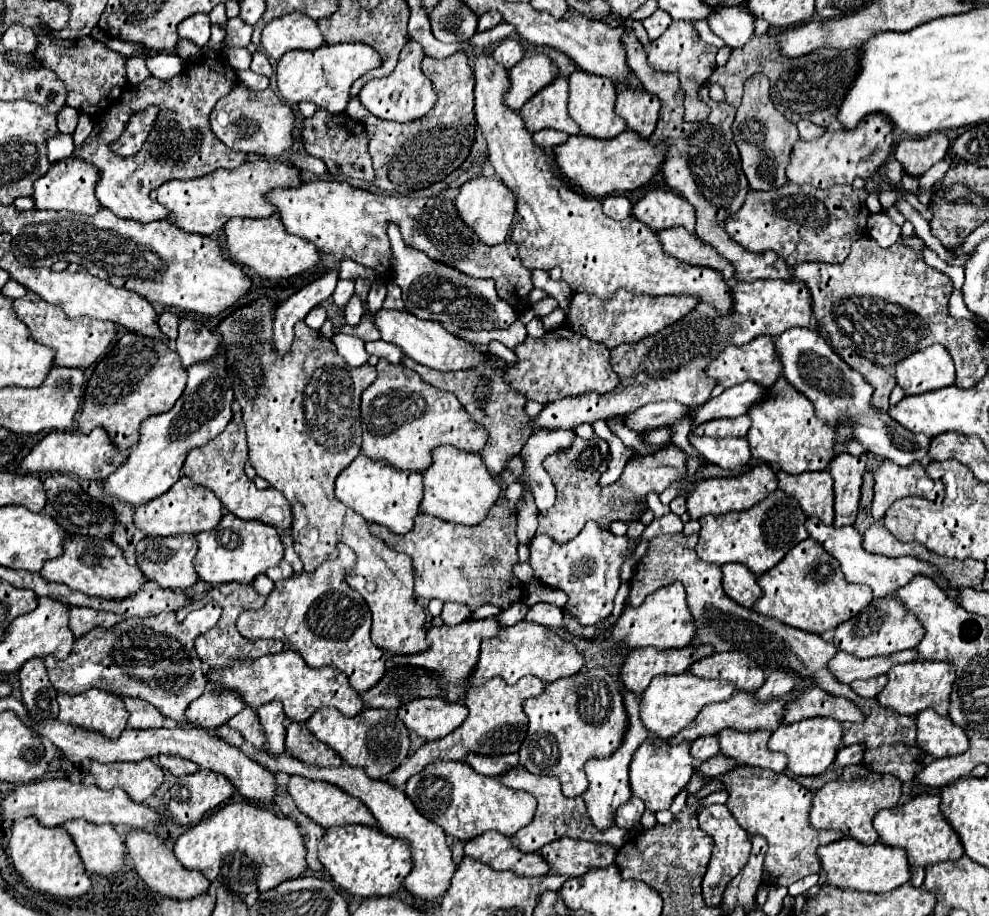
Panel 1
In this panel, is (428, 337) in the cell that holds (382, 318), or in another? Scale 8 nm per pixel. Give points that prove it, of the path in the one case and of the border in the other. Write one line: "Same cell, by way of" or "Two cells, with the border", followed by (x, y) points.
Same cell, by way of (405, 330)

